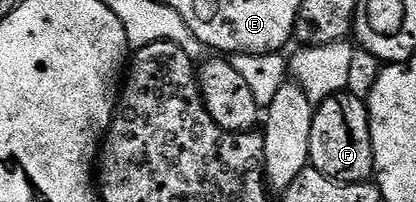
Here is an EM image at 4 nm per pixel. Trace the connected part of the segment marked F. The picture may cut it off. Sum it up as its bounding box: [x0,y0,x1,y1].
[309,93,374,183]

